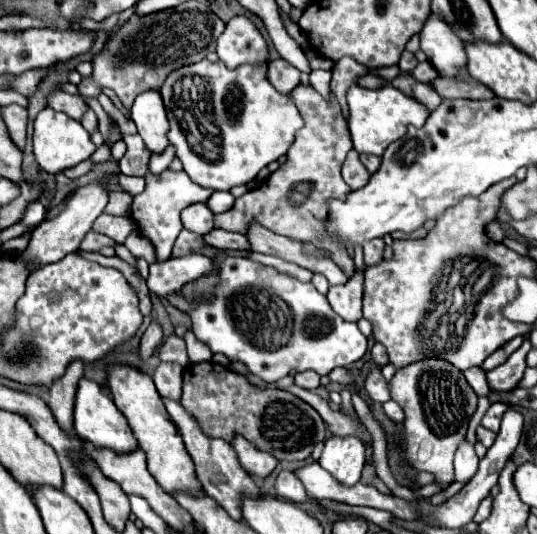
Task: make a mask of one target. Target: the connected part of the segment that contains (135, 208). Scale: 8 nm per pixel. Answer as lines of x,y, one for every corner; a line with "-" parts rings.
164,170
162,174
152,174
148,172
146,176
146,188
144,192
134,196
132,202
132,220
136,222
138,230
156,246
156,254
158,254
158,262
166,262
172,254
172,246
182,230
182,222
180,222
180,212
196,202
206,202
214,190
202,188
198,184
194,184
188,174
182,172
172,172
172,170

